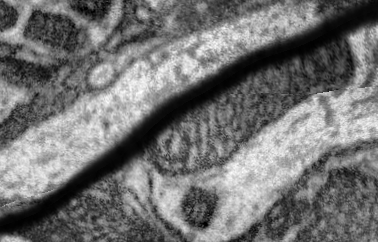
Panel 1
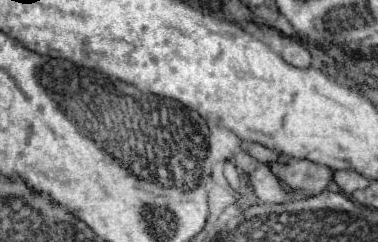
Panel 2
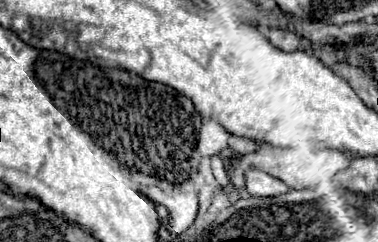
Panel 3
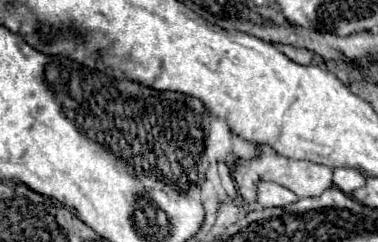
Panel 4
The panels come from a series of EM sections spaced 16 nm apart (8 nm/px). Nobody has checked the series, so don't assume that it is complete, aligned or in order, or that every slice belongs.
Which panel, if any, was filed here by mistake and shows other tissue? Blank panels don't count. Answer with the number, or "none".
none

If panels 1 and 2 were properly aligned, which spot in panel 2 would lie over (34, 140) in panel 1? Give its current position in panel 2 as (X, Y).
(361, 113)

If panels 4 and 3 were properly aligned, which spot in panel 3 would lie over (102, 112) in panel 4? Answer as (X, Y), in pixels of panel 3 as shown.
(93, 102)

